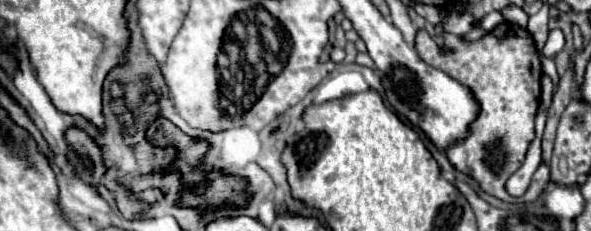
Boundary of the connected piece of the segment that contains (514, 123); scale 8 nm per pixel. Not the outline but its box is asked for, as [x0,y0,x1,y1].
[415,23,549,203]

